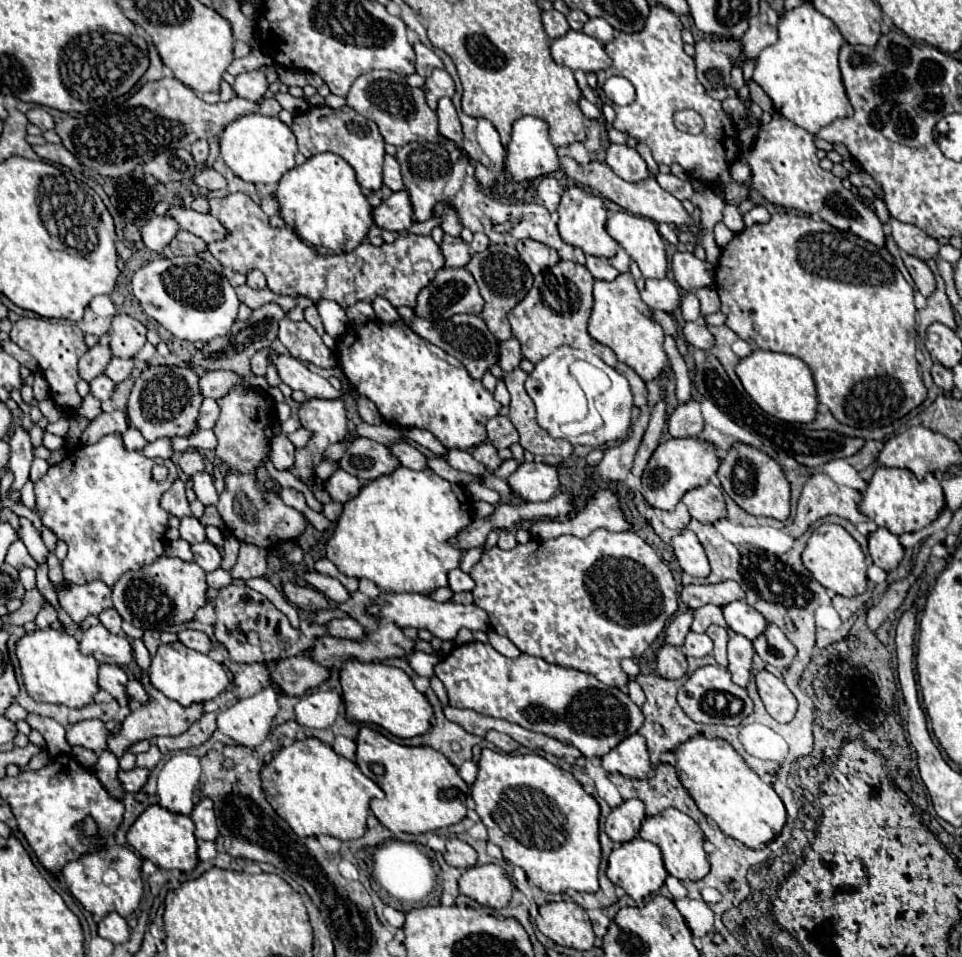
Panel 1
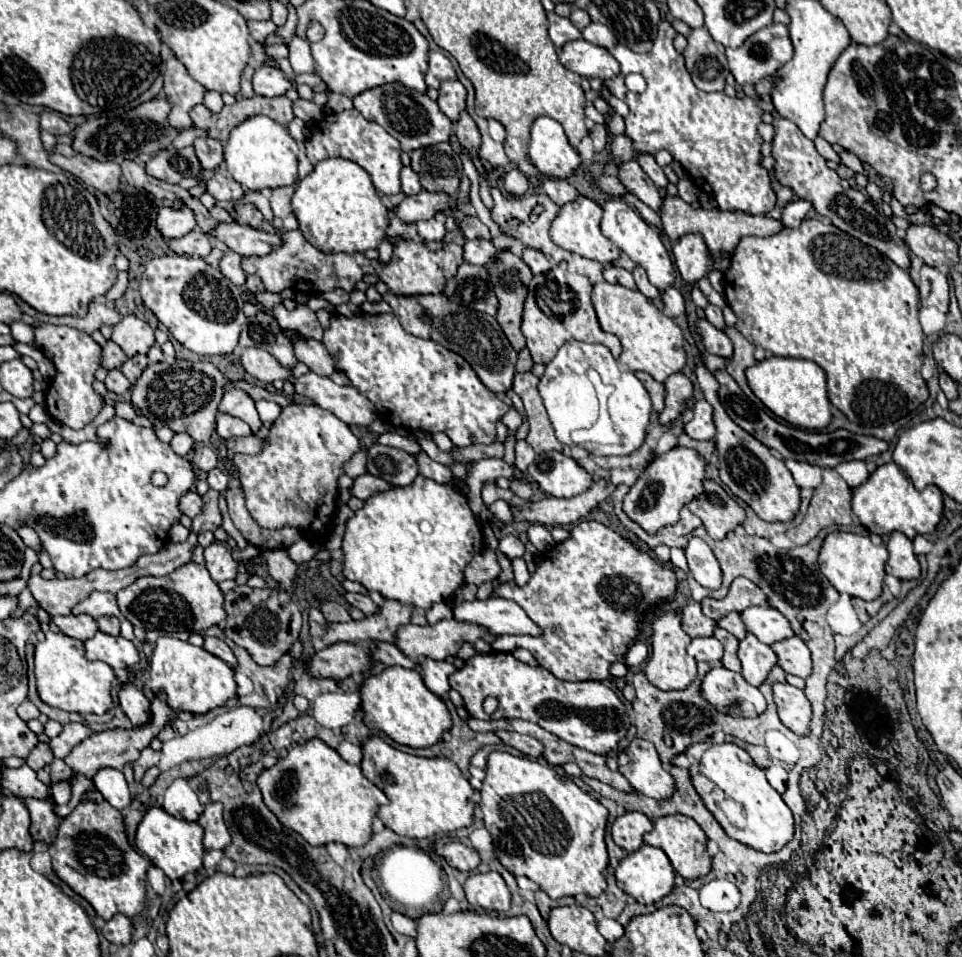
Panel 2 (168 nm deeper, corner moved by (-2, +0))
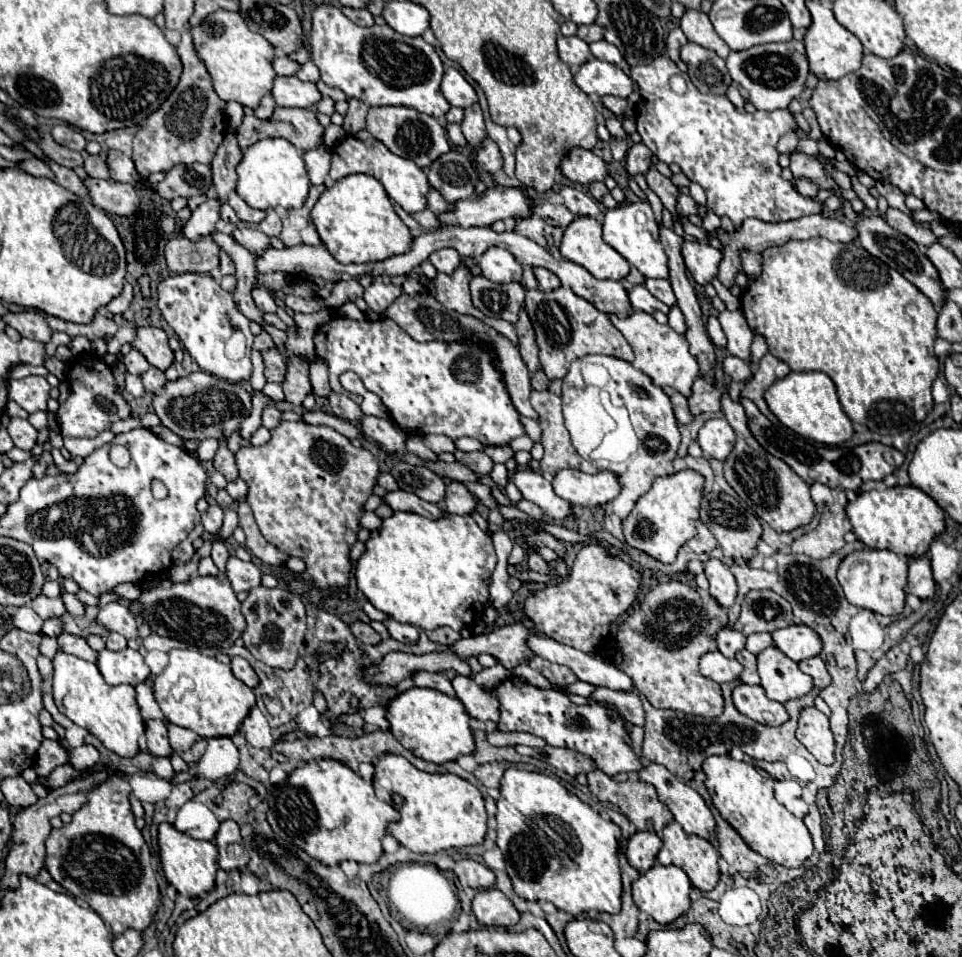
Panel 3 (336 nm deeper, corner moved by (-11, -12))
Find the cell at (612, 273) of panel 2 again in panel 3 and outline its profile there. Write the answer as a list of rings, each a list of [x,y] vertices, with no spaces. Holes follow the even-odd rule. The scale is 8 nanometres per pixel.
[[[635,286],[633,290],[627,292],[627,296],[629,296],[629,302],[631,302],[633,308],[643,310],[643,312],[647,312],[647,314],[653,314],[655,310],[661,310],[663,314],[669,312],[669,306],[665,306],[665,304],[659,302],[655,296],[651,296],[645,286]]]

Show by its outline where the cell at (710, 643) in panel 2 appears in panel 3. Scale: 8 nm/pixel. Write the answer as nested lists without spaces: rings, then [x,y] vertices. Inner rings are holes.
[[[709,652],[699,662],[701,674],[715,680],[715,682],[731,682],[743,670],[735,658],[725,658],[721,652]]]

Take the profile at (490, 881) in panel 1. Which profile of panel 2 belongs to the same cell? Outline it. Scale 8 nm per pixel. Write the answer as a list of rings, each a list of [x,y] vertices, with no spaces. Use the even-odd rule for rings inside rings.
[[[498,872],[472,874],[464,884],[466,900],[484,910],[506,912],[510,908],[510,890]]]

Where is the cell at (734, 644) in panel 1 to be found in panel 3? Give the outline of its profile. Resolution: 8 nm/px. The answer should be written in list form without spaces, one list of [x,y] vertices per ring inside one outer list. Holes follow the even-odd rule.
[[[773,646],[757,654],[757,672],[765,696],[777,702],[799,698],[813,688],[813,680],[797,668],[797,662]]]

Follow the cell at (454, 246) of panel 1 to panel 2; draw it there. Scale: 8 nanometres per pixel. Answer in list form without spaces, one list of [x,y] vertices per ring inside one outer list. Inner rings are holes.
[[[472,240],[472,242],[464,242],[464,260],[470,264],[490,264],[496,262],[498,258],[498,250],[494,248],[494,244],[490,240]]]

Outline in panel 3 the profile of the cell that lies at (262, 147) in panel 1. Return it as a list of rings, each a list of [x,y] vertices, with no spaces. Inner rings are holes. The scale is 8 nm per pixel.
[[[263,138],[257,140],[243,152],[243,158],[237,166],[239,182],[237,194],[251,206],[267,210],[269,206],[283,208],[301,208],[309,192],[309,176],[305,172],[303,154],[285,138]]]

